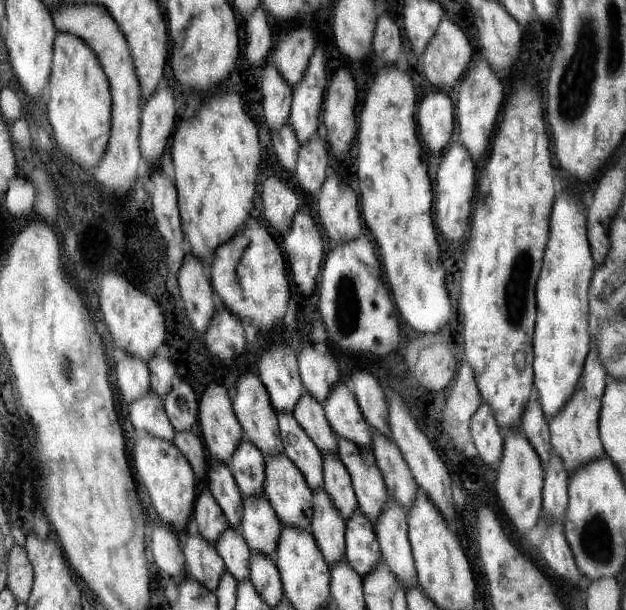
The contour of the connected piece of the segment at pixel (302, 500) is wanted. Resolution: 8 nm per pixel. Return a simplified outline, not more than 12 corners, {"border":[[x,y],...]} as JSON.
{"border":[[285,453],[267,455],[264,497],[285,525],[306,529],[312,491]]}

